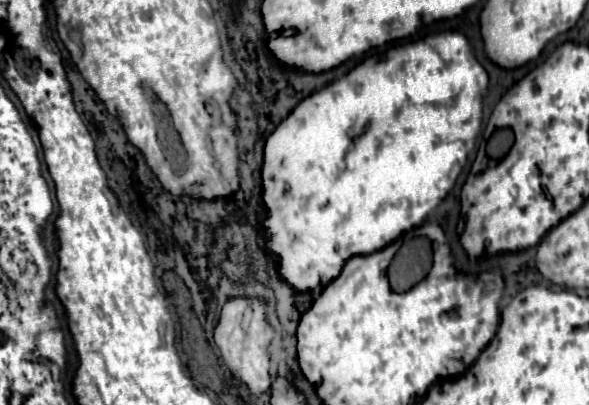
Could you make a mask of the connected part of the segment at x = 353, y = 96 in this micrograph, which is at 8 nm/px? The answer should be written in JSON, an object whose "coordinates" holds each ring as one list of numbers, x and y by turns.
{"coordinates":[[446,31,428,35,424,39,404,43,398,47,390,47,382,55,372,55,360,65,356,65,348,75,330,83,328,87,308,95,304,101,296,105,296,109,276,127,276,131,268,137,264,147,264,167,262,167,262,199,268,209,268,217,264,221,264,229,268,233,268,253,280,263,280,275,296,289,296,291,314,291,318,287,326,287,332,279,336,279,344,267,344,263,352,255,368,255,378,249,384,249,394,239,398,239,408,229,422,225,428,213,438,207,438,203,448,195,452,185,456,183,468,153,476,143,476,135,482,127,482,97,488,91,488,73,476,61,472,53,472,45,468,37,460,31]]}

